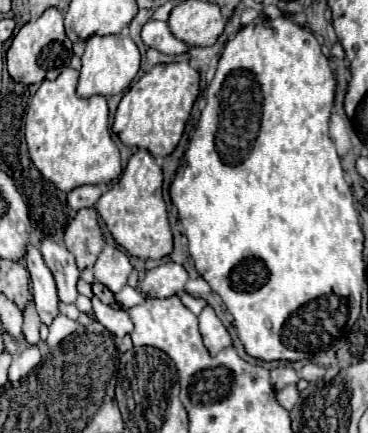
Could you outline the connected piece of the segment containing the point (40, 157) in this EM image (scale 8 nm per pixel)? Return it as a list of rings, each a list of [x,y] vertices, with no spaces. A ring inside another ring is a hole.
[[[67,67],[57,79],[43,81],[33,95],[25,117],[25,137],[31,161],[47,181],[65,193],[87,183],[107,185],[121,175],[119,149],[109,131],[107,101],[101,95],[89,99],[79,97],[75,93],[77,79],[79,71]]]

